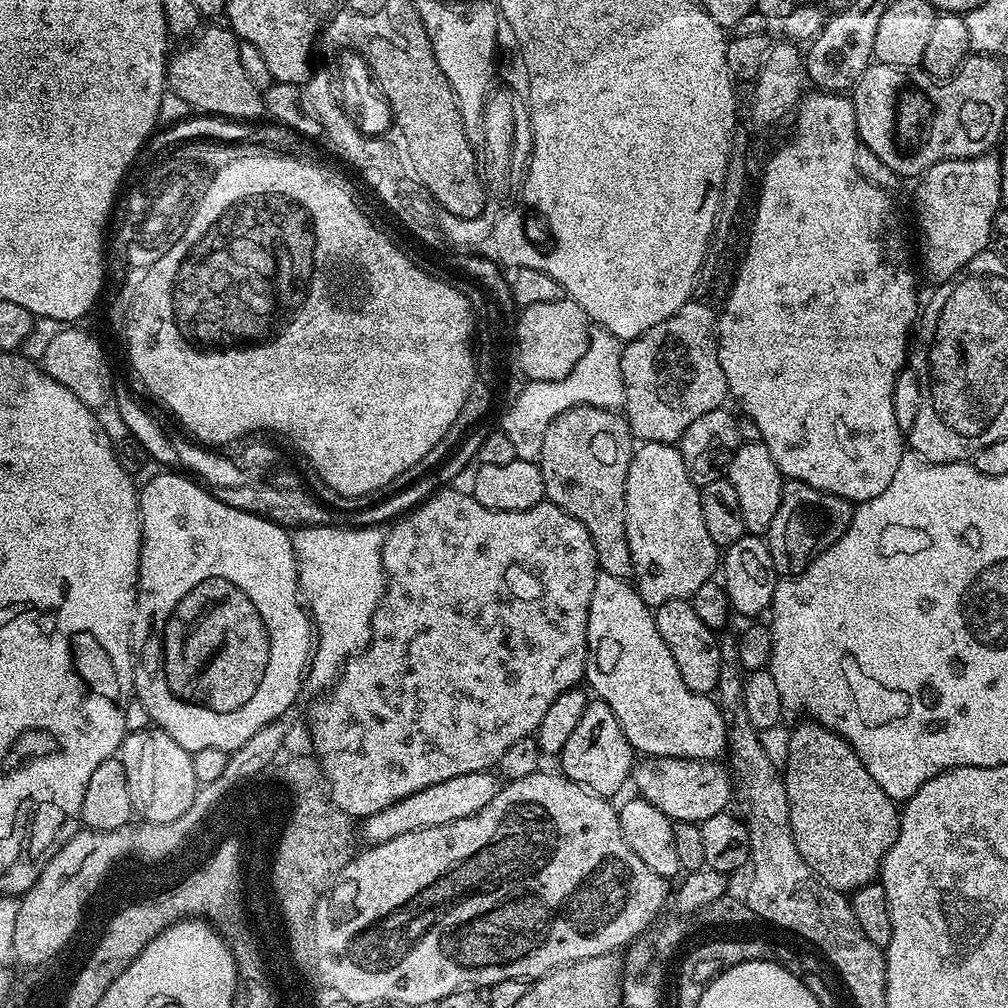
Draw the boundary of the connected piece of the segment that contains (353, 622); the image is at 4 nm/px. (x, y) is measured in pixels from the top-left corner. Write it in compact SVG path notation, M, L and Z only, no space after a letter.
M297 528L291 533L303 603L314 621L314 651L303 691L323 693L336 683L340 669L367 646L374 610L384 596L382 546L385 533L375 528Z

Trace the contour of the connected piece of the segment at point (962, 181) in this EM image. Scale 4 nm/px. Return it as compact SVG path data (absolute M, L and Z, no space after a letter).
M985 154L983 156L971 156L965 160L943 160L934 166L930 166L924 172L924 175L919 177L916 188L916 220L920 223L920 248L918 244L918 256L924 259L924 268L928 271L928 276L935 282L943 282L951 280L953 276L959 276L961 272L965 271L968 263L979 252L985 251L993 243L994 229L992 223L996 217L996 213L1001 211L1002 205L1000 203L1000 158L996 154Z

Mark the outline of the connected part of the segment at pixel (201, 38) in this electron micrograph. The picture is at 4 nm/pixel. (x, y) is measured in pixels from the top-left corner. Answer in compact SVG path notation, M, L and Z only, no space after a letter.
M216 22L201 27L187 41L185 48L171 53L166 64L166 84L184 104L209 112L212 116L229 116L232 120L256 120L265 115L261 89L250 82L246 70L242 70L241 41L231 27L219 28Z

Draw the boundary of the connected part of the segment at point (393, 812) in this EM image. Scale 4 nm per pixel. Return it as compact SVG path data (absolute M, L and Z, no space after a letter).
M491 771L458 774L458 778L446 778L446 782L434 782L434 786L426 786L426 790L418 790L418 794L410 794L410 798L402 798L394 802L394 806L386 806L386 810L378 810L378 814L365 816L362 820L363 839L365 836L369 845L381 844L390 842L390 838L410 834L414 830L458 822L458 818L470 818L470 814L478 814L478 810L482 810L482 806L487 806L490 798L494 798L500 791L501 781L492 775Z

